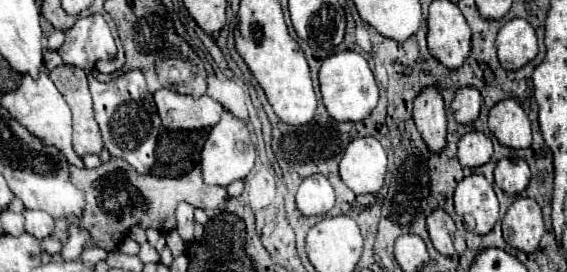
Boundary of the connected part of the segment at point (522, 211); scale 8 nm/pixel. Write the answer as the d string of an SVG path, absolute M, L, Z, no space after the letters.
M517 197L503 217L503 237L505 241L525 253L533 253L545 233L545 223L541 207L535 199Z

